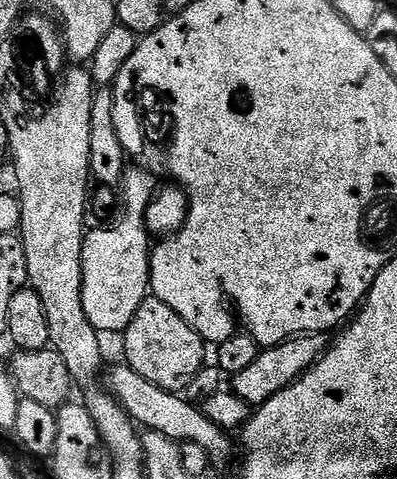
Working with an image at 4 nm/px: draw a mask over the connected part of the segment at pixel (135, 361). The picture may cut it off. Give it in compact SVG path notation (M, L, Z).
M152 294L147 295L144 302L140 302L140 310L136 310L136 318L132 318L132 322L126 327L124 339L125 363L136 370L140 378L148 378L148 382L169 392L185 393L188 382L196 378L196 374L208 360L206 341L200 338L200 334L196 334L196 330L192 330L192 326L188 326L188 322L184 322L184 318L180 318L180 314L176 314L176 310L172 310L172 306L160 302L160 298Z

